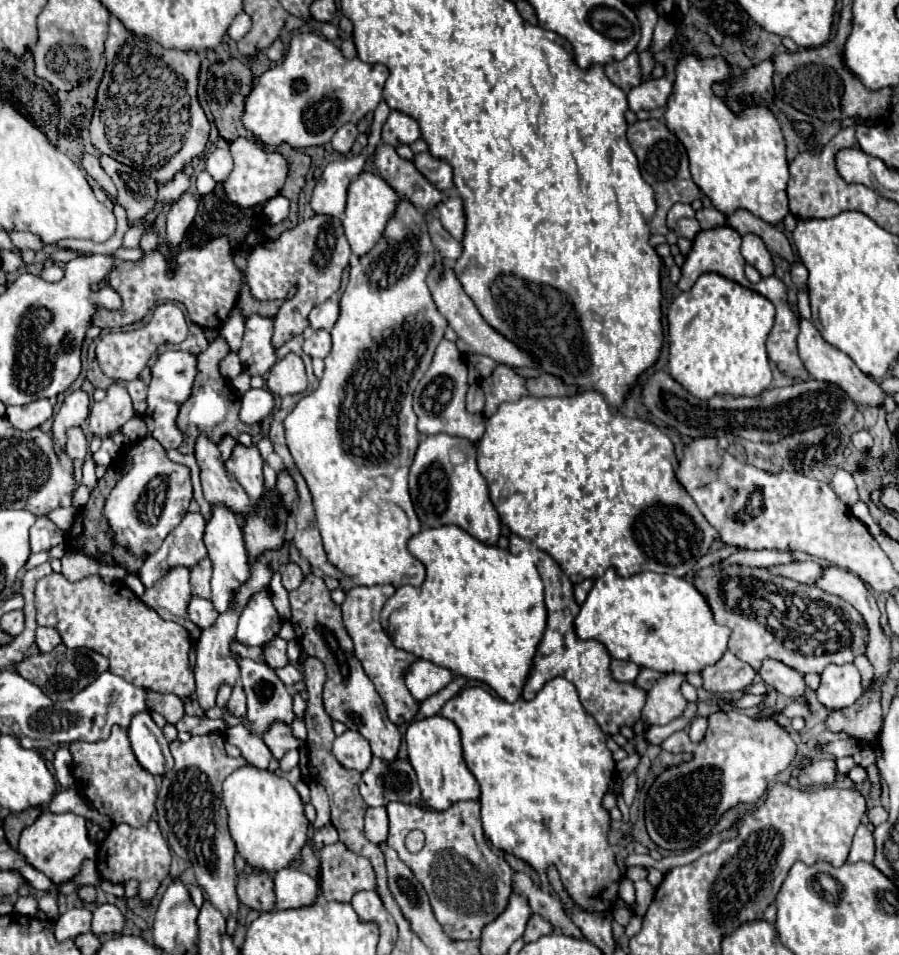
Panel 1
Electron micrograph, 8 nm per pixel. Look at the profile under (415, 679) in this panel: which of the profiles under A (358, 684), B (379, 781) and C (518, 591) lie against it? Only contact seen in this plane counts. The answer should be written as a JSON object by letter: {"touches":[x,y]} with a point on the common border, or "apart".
{"A":"apart","B":"apart","C":{"touches":[438,664]}}

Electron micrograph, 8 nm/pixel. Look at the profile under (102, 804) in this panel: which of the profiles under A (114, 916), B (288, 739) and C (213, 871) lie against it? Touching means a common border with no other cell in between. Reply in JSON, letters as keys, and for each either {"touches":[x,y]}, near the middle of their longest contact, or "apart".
{"A":"apart","B":"apart","C":{"touches":[156,797]}}

